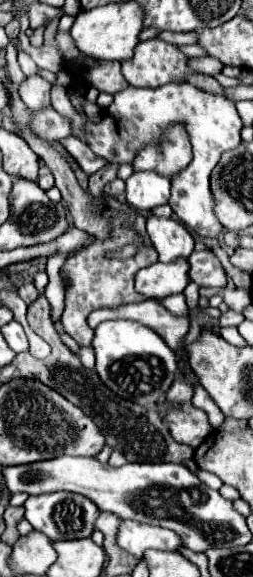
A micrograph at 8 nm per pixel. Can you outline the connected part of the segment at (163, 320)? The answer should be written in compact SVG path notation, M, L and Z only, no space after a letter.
M148 299L142 303L130 303L118 309L96 309L88 315L88 325L96 329L102 321L108 319L132 319L152 327L176 353L180 353L180 339L190 329L190 319L184 315L170 313L160 301Z

